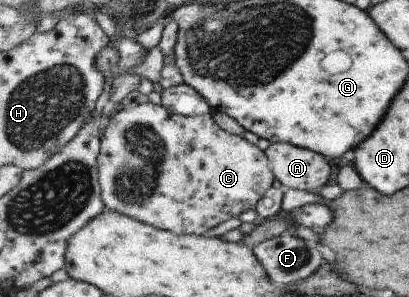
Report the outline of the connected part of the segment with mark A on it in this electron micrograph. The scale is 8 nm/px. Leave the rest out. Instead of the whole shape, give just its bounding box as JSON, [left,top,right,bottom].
[265,143,332,193]

